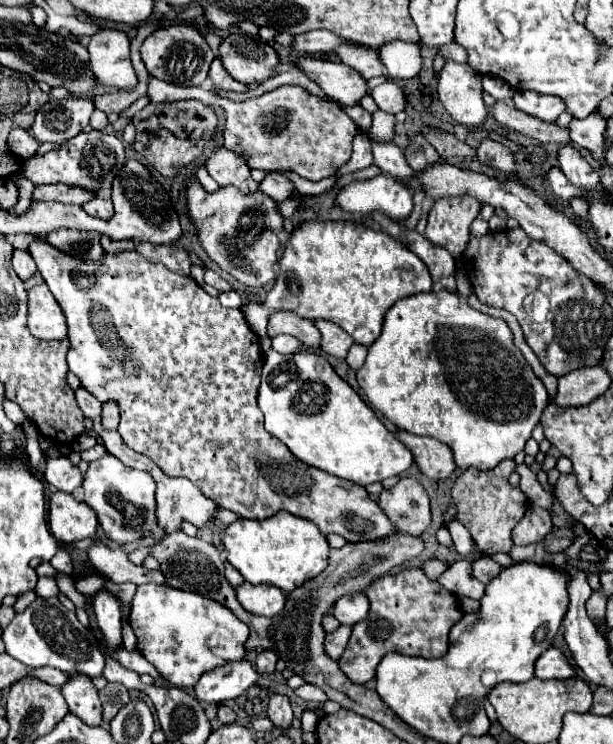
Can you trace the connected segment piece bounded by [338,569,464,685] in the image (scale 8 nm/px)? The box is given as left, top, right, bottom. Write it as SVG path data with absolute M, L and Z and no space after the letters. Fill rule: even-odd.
M404 569L378 579L366 589L370 601L368 617L352 627L346 651L340 657L340 669L356 683L366 685L374 679L376 665L388 651L420 657L444 657L448 653L448 633L462 619L458 597L438 581L430 581L422 569Z

